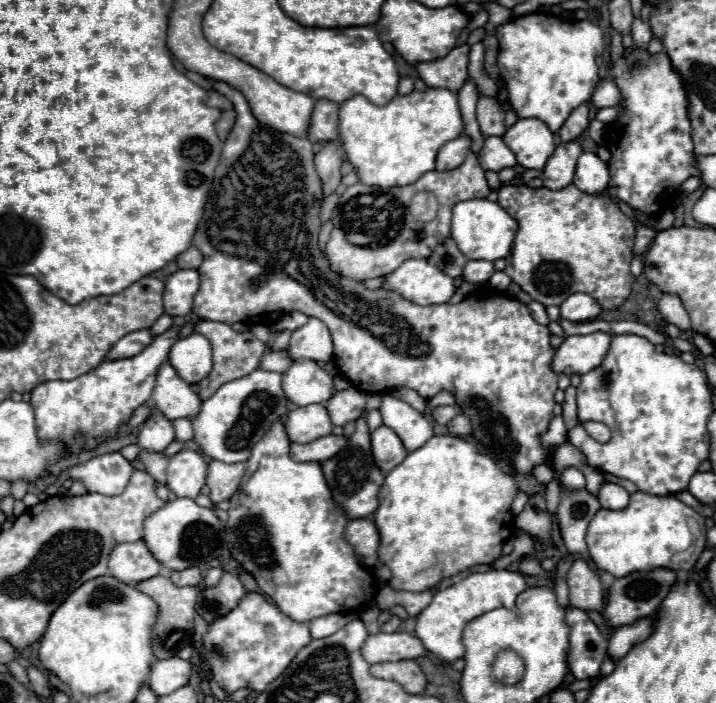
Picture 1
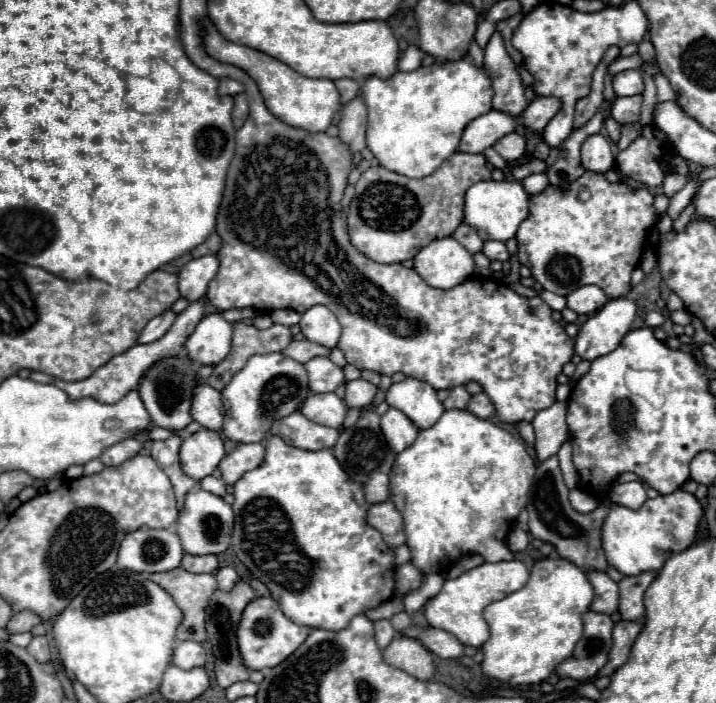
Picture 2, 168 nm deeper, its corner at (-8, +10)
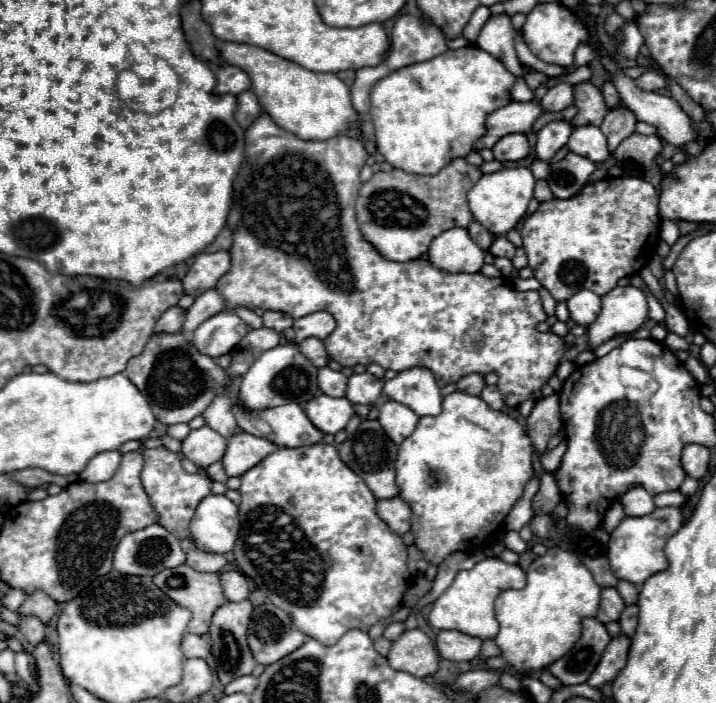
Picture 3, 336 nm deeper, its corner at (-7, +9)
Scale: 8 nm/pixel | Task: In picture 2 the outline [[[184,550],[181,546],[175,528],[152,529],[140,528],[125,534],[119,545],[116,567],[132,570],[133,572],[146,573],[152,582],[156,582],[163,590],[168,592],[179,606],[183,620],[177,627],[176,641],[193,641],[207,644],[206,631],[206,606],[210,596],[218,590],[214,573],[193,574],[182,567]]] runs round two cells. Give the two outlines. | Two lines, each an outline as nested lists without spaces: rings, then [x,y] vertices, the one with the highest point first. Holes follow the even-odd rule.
[[[140,528],[122,538],[115,566],[150,576],[180,567],[183,558],[175,528]]]
[[[178,567],[167,572],[152,573],[149,578],[173,597],[183,614],[183,620],[176,630],[176,641],[193,641],[207,644],[206,606],[210,596],[215,590],[218,590],[214,573],[193,574],[182,567]]]

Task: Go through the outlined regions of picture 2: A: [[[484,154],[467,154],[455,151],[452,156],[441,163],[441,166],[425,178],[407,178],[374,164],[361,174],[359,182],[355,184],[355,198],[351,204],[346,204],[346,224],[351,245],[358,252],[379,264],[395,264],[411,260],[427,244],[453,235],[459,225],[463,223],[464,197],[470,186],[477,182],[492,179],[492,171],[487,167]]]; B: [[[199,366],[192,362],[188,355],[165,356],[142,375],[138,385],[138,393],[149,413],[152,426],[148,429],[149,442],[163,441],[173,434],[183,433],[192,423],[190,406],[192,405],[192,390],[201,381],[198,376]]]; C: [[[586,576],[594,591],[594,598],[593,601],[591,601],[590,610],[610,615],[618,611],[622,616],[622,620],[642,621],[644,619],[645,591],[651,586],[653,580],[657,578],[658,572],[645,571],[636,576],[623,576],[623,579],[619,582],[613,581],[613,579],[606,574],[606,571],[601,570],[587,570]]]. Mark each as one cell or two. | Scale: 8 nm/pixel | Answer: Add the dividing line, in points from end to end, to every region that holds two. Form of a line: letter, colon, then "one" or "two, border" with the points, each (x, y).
A: one
B: two, border (152, 426), (164, 427), (177, 433)
C: two, border (618, 582), (618, 596), (618, 610)

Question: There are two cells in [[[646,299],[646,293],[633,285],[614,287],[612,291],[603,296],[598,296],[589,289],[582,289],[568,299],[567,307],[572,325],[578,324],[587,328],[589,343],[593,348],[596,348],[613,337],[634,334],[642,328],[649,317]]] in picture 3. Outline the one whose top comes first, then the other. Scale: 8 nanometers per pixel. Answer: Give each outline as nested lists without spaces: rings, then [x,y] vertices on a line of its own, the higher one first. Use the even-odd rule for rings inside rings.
[[[633,285],[614,287],[601,296],[601,312],[587,328],[593,348],[618,335],[634,334],[649,317],[646,293]]]
[[[582,289],[568,299],[567,307],[572,325],[588,328],[600,315],[601,296],[589,289]]]

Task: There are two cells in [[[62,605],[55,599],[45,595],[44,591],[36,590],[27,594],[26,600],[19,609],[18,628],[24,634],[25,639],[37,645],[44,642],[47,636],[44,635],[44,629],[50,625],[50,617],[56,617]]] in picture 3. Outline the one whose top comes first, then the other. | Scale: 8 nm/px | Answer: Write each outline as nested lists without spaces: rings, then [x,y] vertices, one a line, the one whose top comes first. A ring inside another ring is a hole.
[[[36,590],[27,594],[26,600],[22,603],[18,613],[21,615],[35,615],[43,623],[50,625],[50,617],[54,615],[54,619],[61,608],[62,605],[49,595],[45,595],[44,591]]]
[[[19,614],[19,618],[18,628],[29,643],[37,645],[37,643],[44,642],[47,639],[47,636],[44,635],[44,629],[48,629],[49,625],[43,623],[41,619],[37,619],[35,615]]]

